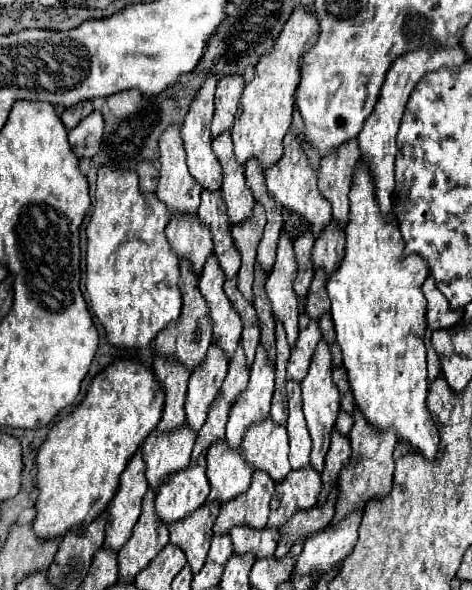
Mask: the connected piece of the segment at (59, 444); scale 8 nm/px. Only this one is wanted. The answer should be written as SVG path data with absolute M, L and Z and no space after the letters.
M121 358L103 368L91 382L83 402L63 420L59 420L45 444L37 454L37 486L39 498L35 502L37 516L33 522L33 530L39 538L61 538L69 530L83 528L93 522L111 502L119 488L121 472L125 470L131 456L149 436L149 432L157 426L163 412L163 390L159 390L159 382L155 382L155 374L151 368L143 366L133 358Z

